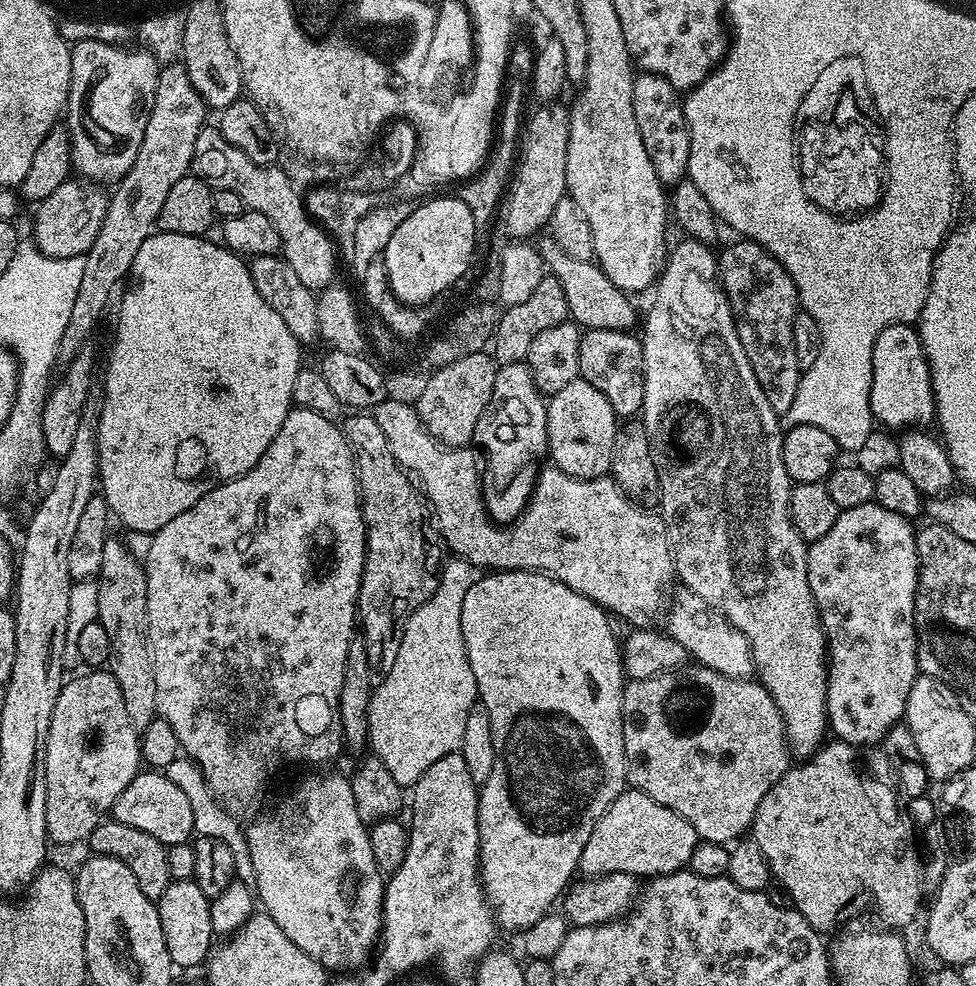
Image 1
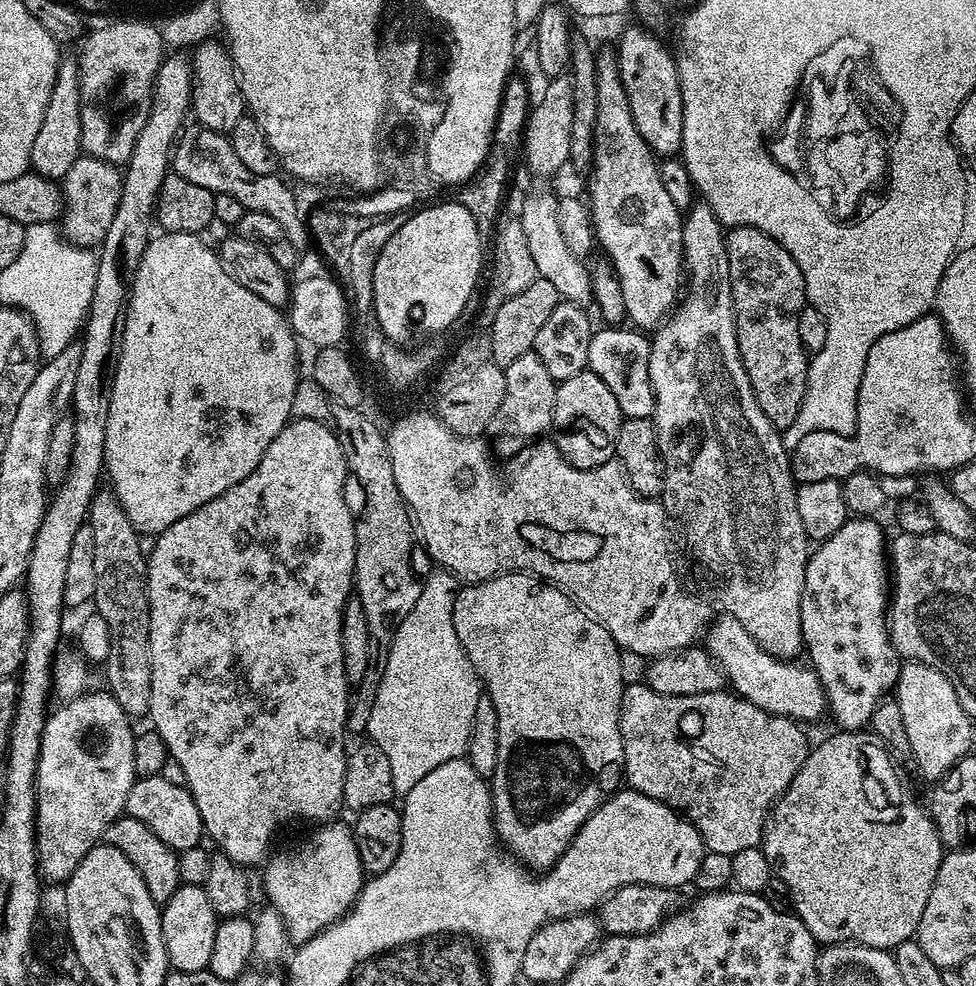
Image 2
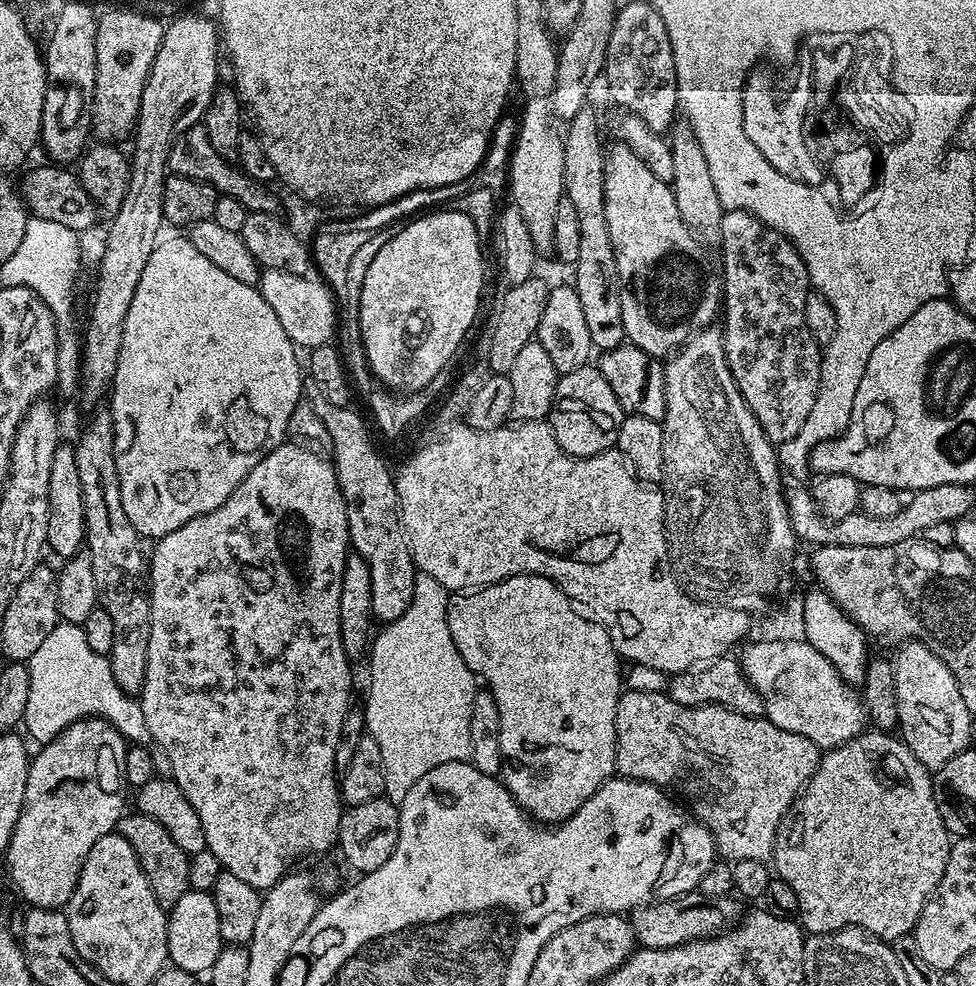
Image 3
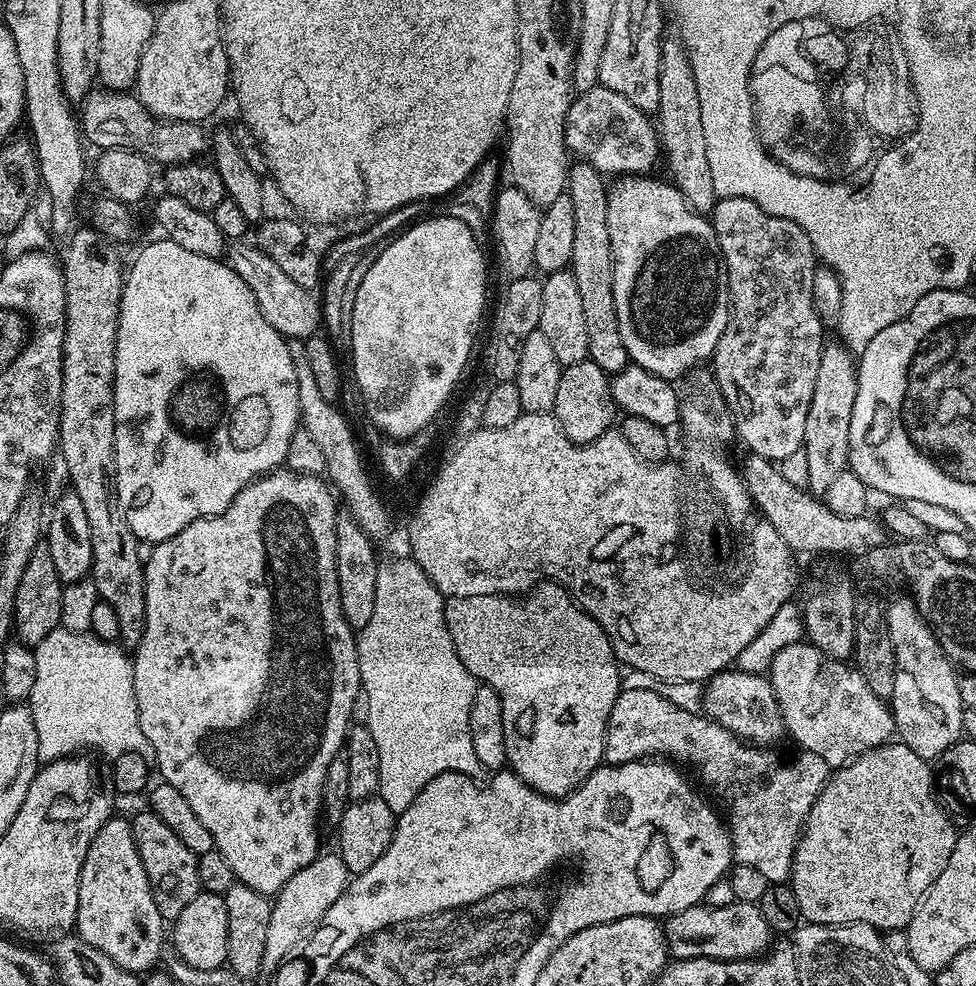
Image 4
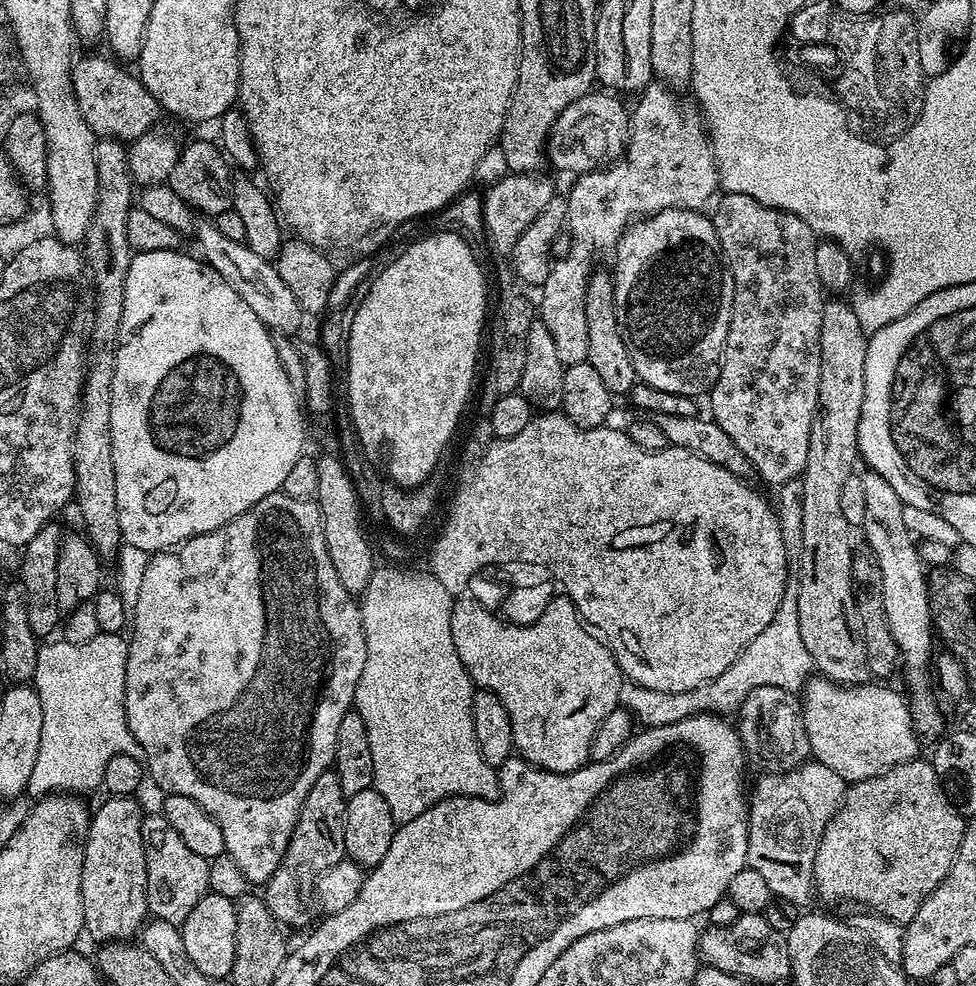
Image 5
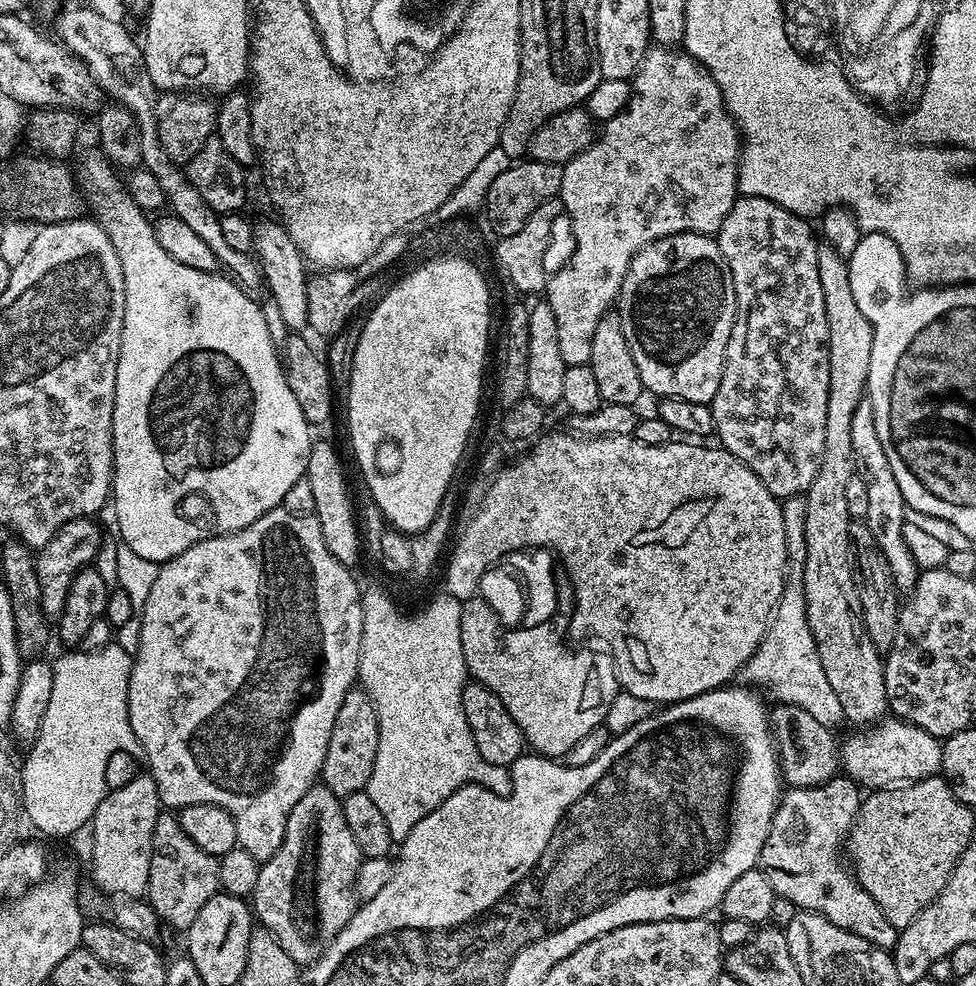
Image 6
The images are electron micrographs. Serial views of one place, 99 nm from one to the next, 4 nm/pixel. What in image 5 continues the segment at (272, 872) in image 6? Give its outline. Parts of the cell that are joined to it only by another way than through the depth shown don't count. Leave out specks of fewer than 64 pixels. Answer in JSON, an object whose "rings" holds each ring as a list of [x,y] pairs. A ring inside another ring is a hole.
{"rings":[[[335,771],[322,773],[318,782],[310,786],[310,794],[306,794],[306,802],[302,802],[292,841],[288,843],[288,849],[278,870],[274,870],[268,883],[263,885],[262,899],[266,902],[266,906],[274,914],[274,918],[289,929],[290,927],[307,929],[313,923],[311,904],[314,904],[316,879],[327,868],[345,859],[345,803],[346,797]]]}

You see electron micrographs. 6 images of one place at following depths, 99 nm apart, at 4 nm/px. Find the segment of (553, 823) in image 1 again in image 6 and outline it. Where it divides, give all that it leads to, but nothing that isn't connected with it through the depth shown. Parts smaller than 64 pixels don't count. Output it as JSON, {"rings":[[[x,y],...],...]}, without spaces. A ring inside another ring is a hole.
{"rings":[[[481,598],[463,601],[460,609],[462,610],[462,618],[460,619],[462,658],[468,667],[469,677],[475,683],[486,686],[491,692],[498,694],[498,698],[502,698],[506,710],[510,710],[510,718],[514,718],[514,722],[518,722],[518,726],[522,730],[525,745],[533,753],[549,758],[563,758],[570,750],[570,746],[574,746],[574,742],[579,742],[583,736],[590,734],[590,730],[603,725],[606,710],[610,710],[610,702],[614,702],[617,692],[608,692],[608,690],[594,690],[592,692],[590,690],[590,692],[578,694],[578,692],[574,692],[572,674],[568,678],[568,672],[572,672],[572,670],[568,670],[570,664],[560,664],[560,668],[566,668],[566,670],[544,670],[544,668],[554,668],[554,666],[552,664],[530,664],[528,662],[530,656],[540,658],[540,648],[532,648],[532,646],[540,644],[542,638],[548,644],[548,660],[556,660],[556,656],[560,660],[570,658],[573,649],[569,645],[564,645],[564,640],[558,633],[545,630],[544,626],[502,628],[494,610]]]}

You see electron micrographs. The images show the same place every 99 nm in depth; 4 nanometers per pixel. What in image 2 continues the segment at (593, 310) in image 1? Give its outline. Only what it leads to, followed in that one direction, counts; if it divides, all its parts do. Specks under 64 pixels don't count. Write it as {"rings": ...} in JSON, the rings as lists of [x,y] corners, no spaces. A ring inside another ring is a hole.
{"rings":[[[532,192],[520,204],[518,219],[522,226],[522,231],[526,233],[526,247],[530,249],[530,255],[534,258],[536,275],[539,279],[550,282],[554,285],[554,290],[558,290],[561,301],[569,304],[588,306],[592,304],[592,274],[589,265],[576,257],[566,246],[566,241],[562,238],[560,227],[558,226],[558,196],[552,192]]]}

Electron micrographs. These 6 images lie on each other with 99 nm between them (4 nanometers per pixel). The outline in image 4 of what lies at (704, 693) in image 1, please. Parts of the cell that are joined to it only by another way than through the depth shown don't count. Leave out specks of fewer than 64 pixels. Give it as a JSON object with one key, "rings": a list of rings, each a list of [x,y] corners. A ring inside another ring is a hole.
{"rings":[[[621,690],[614,702],[614,706],[610,710],[610,718],[606,726],[606,738],[604,739],[604,764],[629,764],[635,760],[667,758],[677,765],[685,766],[684,764],[689,764],[690,767],[696,768],[701,782],[716,795],[717,801],[715,800],[715,803],[718,805],[723,819],[727,823],[728,833],[732,839],[733,861],[742,866],[754,866],[754,870],[760,871],[767,878],[769,884],[786,884],[792,878],[792,859],[796,853],[796,843],[800,841],[800,833],[804,827],[804,821],[807,820],[810,810],[818,798],[818,794],[824,789],[825,784],[828,783],[830,766],[826,762],[822,762],[822,758],[818,758],[818,754],[810,754],[803,750],[797,751],[798,754],[793,760],[784,761],[780,761],[772,752],[775,751],[769,750],[764,746],[750,744],[747,740],[741,740],[739,736],[735,736],[730,730],[717,724],[715,720],[709,720],[703,714],[686,712],[678,706],[674,706],[669,700],[662,698],[657,692],[651,692],[650,690]]]}

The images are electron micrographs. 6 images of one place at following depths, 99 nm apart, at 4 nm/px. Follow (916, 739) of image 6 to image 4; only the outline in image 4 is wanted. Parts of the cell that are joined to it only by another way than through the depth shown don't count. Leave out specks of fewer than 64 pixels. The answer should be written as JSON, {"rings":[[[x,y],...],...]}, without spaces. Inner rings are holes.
{"rings":[[[801,642],[778,650],[778,654],[772,659],[770,679],[778,698],[778,706],[782,710],[787,735],[793,736],[803,751],[818,754],[818,758],[822,758],[822,762],[829,766],[843,766],[863,752],[869,752],[871,748],[881,748],[893,739],[891,707],[881,696],[874,694],[870,686],[866,686],[866,678],[862,678],[855,667],[842,660],[831,660],[813,644]]]}

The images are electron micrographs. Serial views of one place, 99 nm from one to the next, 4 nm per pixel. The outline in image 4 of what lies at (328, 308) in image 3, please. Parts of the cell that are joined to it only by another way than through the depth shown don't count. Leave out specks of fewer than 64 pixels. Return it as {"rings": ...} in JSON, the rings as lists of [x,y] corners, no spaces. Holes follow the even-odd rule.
{"rings":[[[236,242],[227,249],[226,262],[250,286],[266,322],[274,326],[288,340],[307,340],[309,336],[317,335],[322,328],[322,304],[319,299],[316,300],[311,291],[298,282],[294,282],[286,274],[282,274],[282,269],[275,262],[270,262],[266,254],[256,247],[252,242]]]}

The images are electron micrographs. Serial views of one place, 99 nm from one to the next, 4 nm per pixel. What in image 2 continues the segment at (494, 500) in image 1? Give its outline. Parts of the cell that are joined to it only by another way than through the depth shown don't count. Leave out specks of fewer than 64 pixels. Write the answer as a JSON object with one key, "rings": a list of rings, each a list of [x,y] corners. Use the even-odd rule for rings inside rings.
{"rings":[[[535,350],[522,354],[522,358],[514,358],[514,362],[504,369],[504,377],[506,394],[502,394],[502,406],[498,406],[498,414],[494,414],[487,435],[496,439],[497,453],[500,451],[504,458],[511,458],[552,428],[557,381],[550,378]]]}

